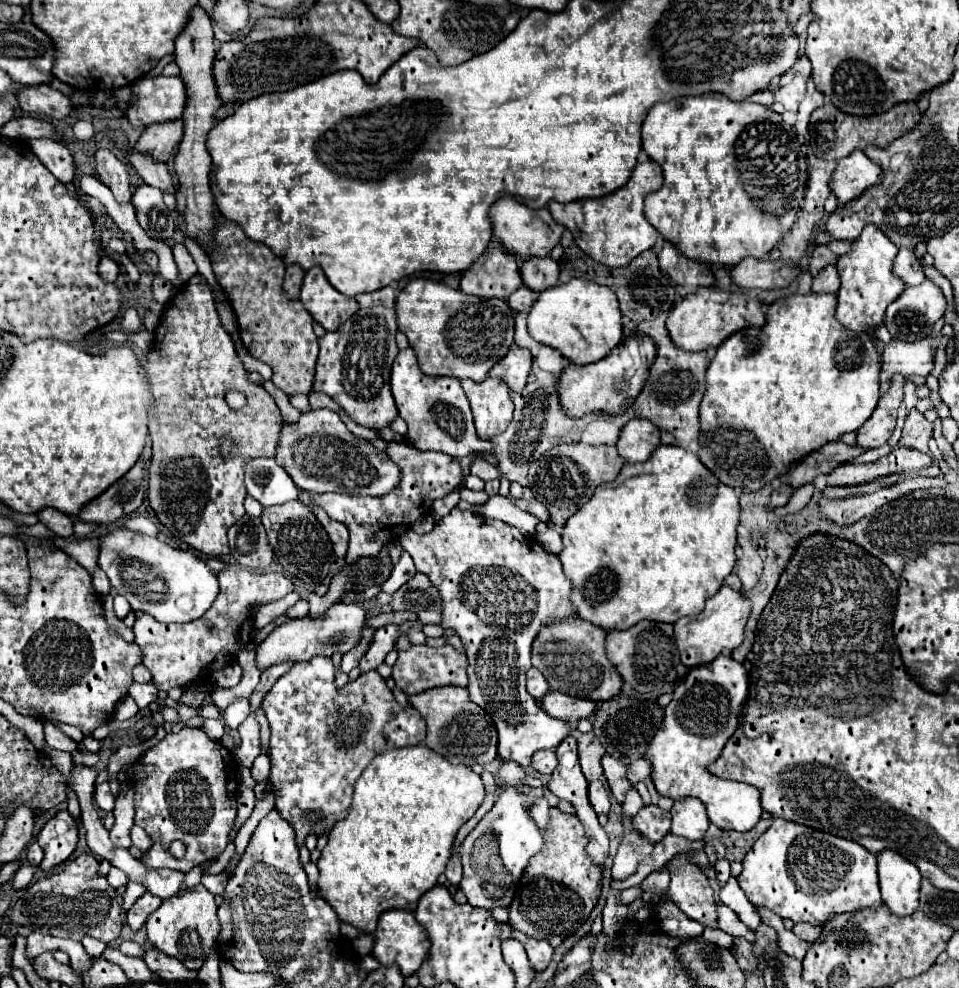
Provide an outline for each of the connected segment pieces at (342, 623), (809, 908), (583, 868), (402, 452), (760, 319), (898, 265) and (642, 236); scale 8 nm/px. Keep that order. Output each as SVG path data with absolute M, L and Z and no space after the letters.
M335 603L323 619L291 619L283 625L279 625L263 643L257 645L257 667L263 671L273 663L279 663L283 659L293 659L293 661L305 661L315 655L325 655L331 657L335 651L347 653L351 651L359 639L361 639L361 629L365 627L365 609L361 605L347 605L347 603Z
M775 817L773 825L743 857L739 887L755 905L765 905L783 919L821 925L833 913L881 905L877 857L859 843Z
M551 809L551 827L543 831L543 839L545 849L529 861L515 899L509 905L509 925L557 947L569 935L577 933L597 905L601 895L601 869L585 853L585 829L575 815Z
M389 443L387 453L401 467L401 483L389 495L349 497L349 495L335 495L335 493L327 493L327 495L309 493L309 491L299 493L299 499L305 505L317 503L319 507L327 511L331 519L347 525L349 529L349 549L345 555L347 563L353 563L357 557L365 557L365 555L383 559L381 569L379 569L379 583L383 583L391 573L385 545L389 541L399 539L399 535L407 531L417 519L430 514L434 501L445 497L461 483L461 467L455 457L435 453L435 451L419 451L417 447L403 445L403 443Z
M699 287L695 293L687 295L681 303L673 307L667 317L667 329L673 343L685 351L703 351L709 347L721 345L731 333L747 327L747 325L763 325L765 323L765 305L759 299L747 299L741 303L733 303L731 299L739 293L721 291L717 287Z
M901 247L897 257L895 257L895 263L893 263L893 273L899 275L907 285L919 285L923 283L925 279L925 273L923 273L923 267L921 263L917 261L913 249L907 249L907 247Z
M647 159L643 163L637 163L629 181L619 187L617 191L609 193L607 197L597 199L577 199L571 203L559 203L549 201L547 209L551 211L553 219L567 229L571 229L577 239L575 243L591 255L595 261L605 263L607 267L623 267L633 257L637 257L641 251L647 251L655 245L659 233L651 227L651 223L645 219L643 213L643 197L649 191L657 191L663 183L663 173L659 163Z

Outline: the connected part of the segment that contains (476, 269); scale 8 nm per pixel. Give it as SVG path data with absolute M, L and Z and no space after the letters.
M493 239L487 253L463 273L461 291L483 299L497 297L507 301L509 295L523 285L519 263L517 255L511 255L501 243L497 243L497 239Z

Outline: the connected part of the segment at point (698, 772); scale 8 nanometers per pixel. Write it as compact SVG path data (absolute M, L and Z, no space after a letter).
M719 655L707 667L693 667L673 691L671 703L665 707L665 719L651 739L645 759L651 761L653 783L659 795L681 799L697 797L705 803L709 821L721 829L749 831L761 819L761 793L747 783L723 781L709 773L707 765L713 763L725 743L739 727L739 717L747 699L747 671L729 655Z

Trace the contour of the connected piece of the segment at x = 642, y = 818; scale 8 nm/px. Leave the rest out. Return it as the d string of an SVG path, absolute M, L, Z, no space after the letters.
M643 805L639 813L633 817L633 825L649 841L659 843L669 833L671 813L661 809L659 805Z

